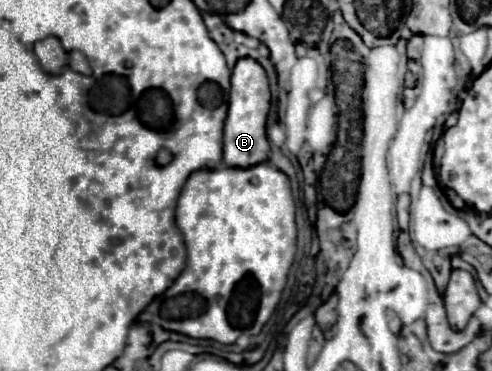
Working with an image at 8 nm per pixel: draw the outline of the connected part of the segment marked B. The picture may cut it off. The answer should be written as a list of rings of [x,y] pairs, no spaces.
[[[240,58],[232,70],[230,108],[224,124],[224,162],[228,166],[248,168],[268,158],[268,140],[266,140],[268,110],[270,110],[270,90],[264,68],[254,58]]]

